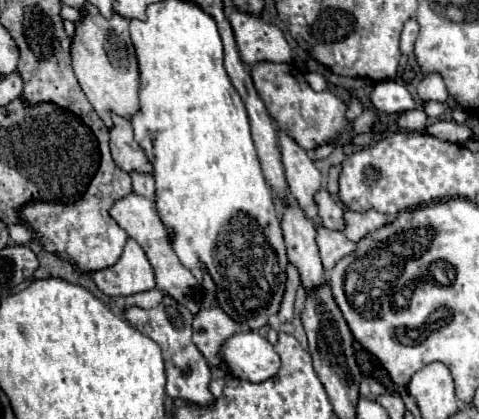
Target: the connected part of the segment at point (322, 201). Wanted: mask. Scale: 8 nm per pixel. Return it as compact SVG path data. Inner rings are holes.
M318 190L318 194L314 194L314 202L318 206L318 224L324 228L332 228L332 230L342 230L344 226L344 210L332 200L328 190Z

